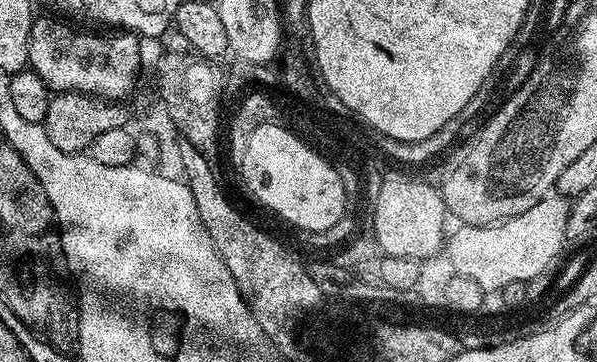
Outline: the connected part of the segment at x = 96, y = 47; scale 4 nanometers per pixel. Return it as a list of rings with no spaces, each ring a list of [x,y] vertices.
[[[34,18],[31,25],[31,41],[29,42],[29,67],[49,86],[50,92],[78,91],[80,95],[96,95],[98,99],[125,101],[137,87],[137,74],[141,71],[141,47],[138,36],[132,33],[109,33],[104,39],[101,35],[88,35],[68,27],[60,18]]]

